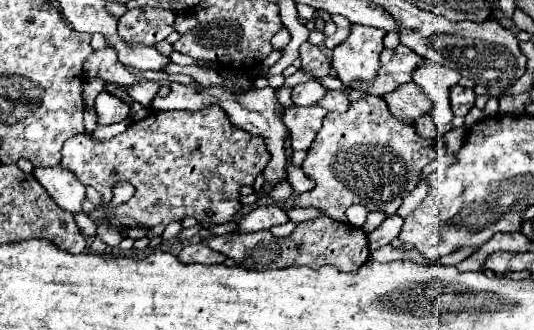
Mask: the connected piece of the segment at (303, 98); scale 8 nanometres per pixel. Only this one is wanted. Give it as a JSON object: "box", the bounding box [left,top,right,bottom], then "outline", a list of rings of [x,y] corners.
{"box":[292,78,328,106],"outline":[[[316,78],[304,82],[304,84],[298,84],[294,90],[292,90],[292,100],[298,104],[298,106],[312,106],[316,104],[324,94],[328,92],[328,88],[324,88]]]}

